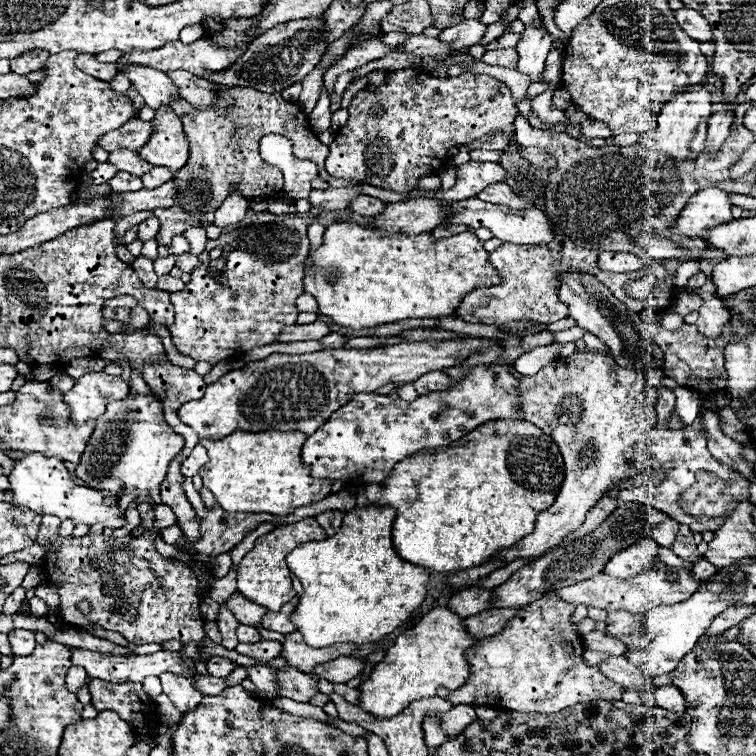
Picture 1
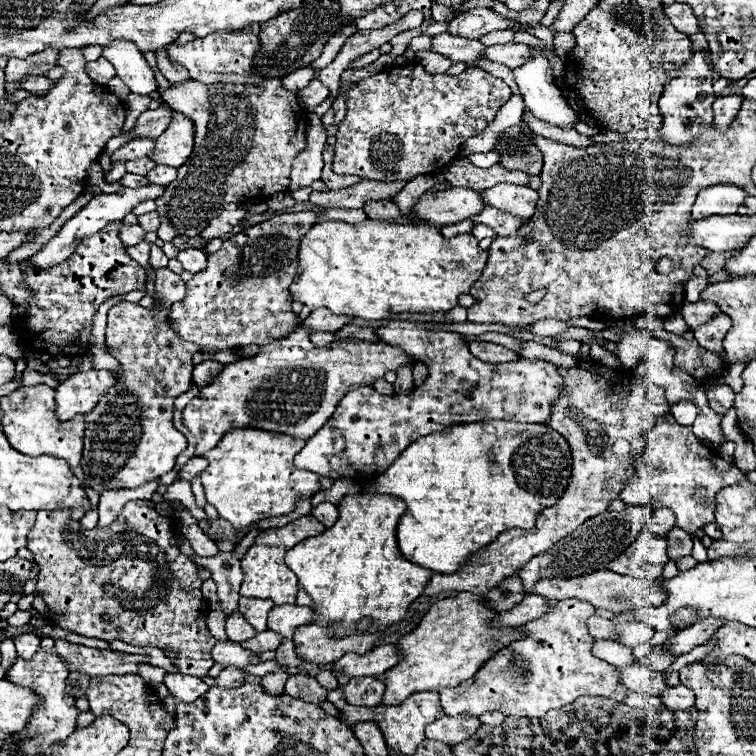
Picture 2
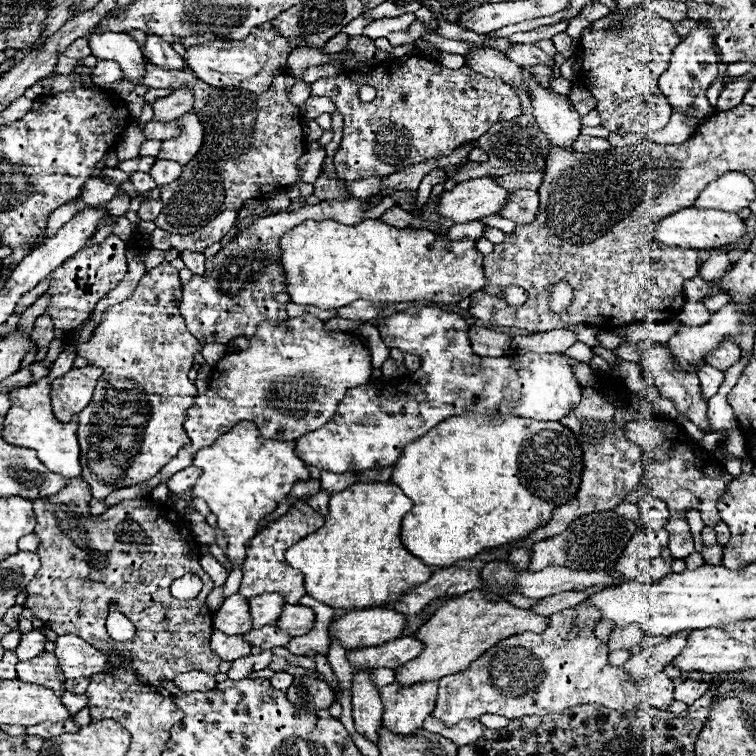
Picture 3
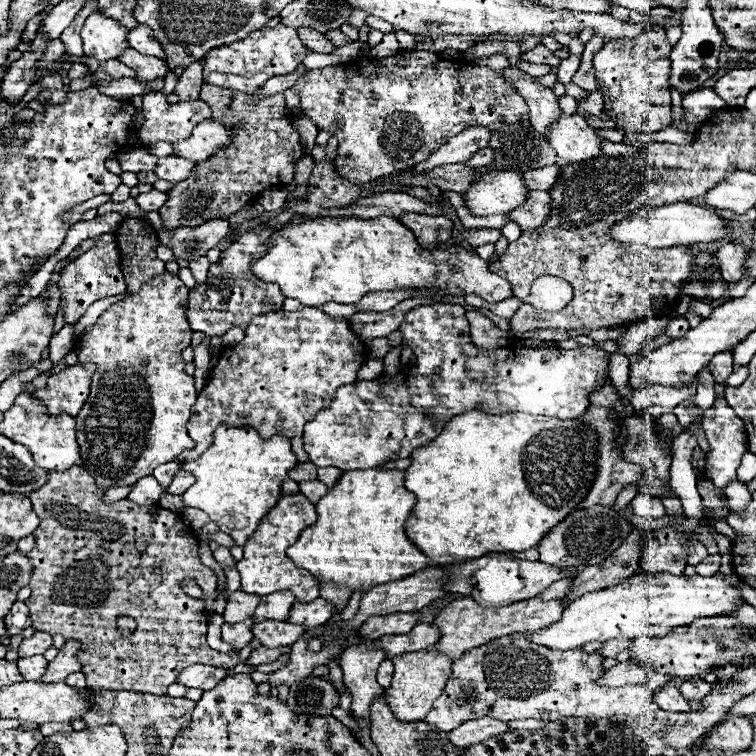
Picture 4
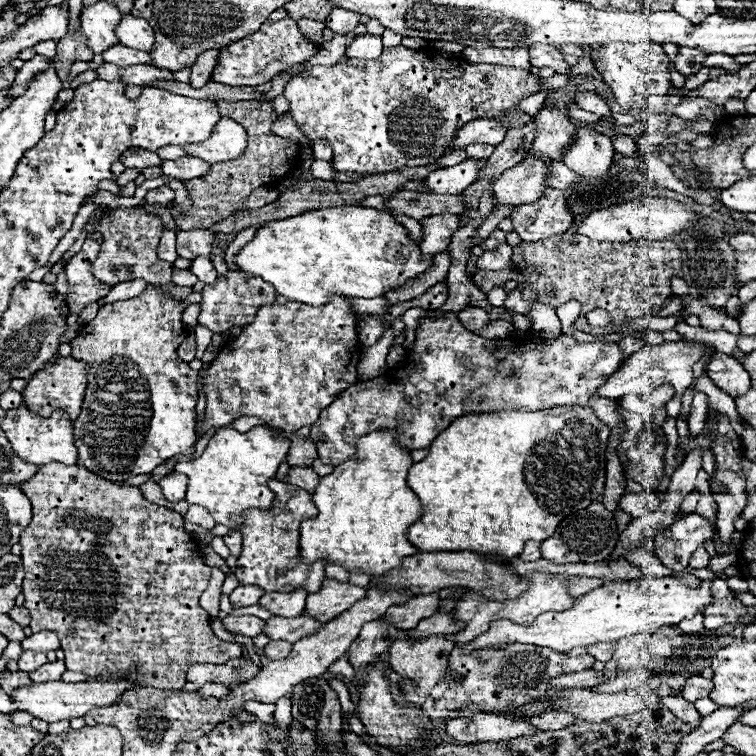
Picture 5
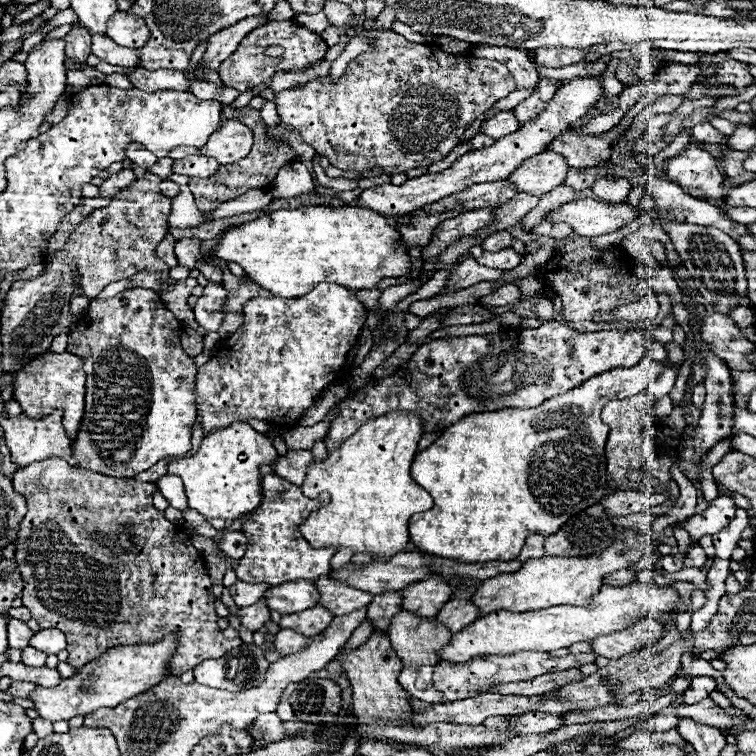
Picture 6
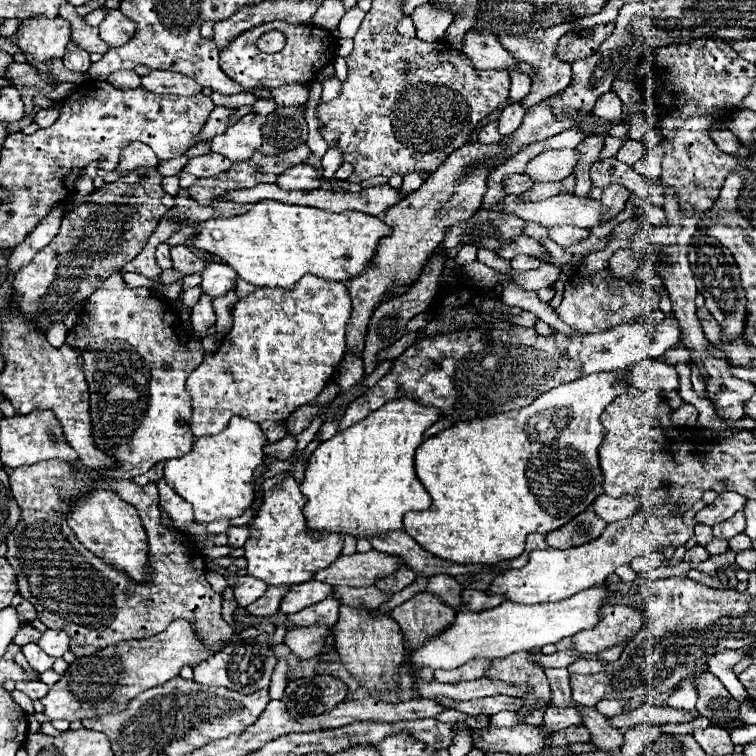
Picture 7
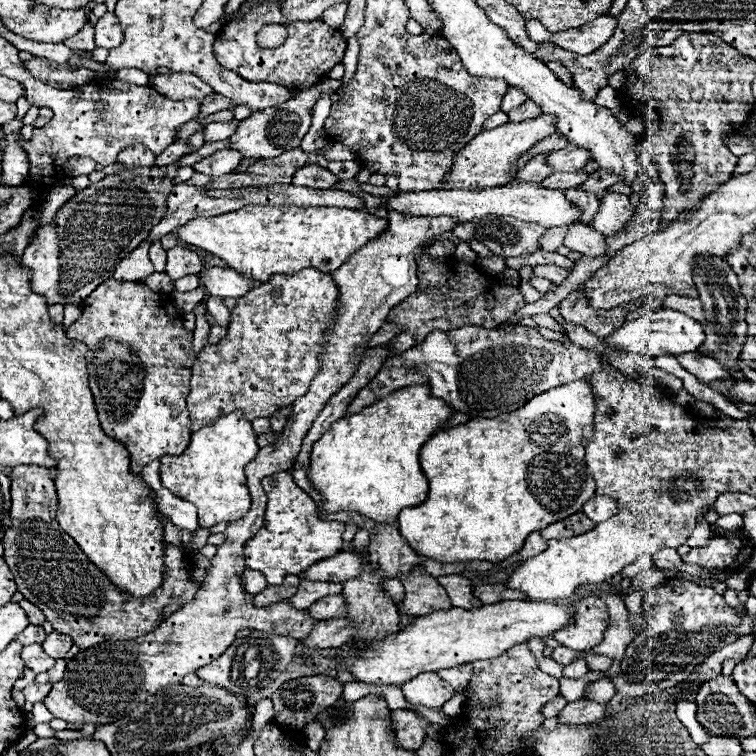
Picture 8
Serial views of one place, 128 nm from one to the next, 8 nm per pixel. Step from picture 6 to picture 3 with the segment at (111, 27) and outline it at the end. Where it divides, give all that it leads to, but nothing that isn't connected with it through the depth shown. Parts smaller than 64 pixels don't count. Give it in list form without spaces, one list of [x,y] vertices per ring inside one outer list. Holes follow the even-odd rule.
[[[154,34],[146,36],[146,42],[144,42],[142,50],[144,50],[144,56],[146,56],[148,62],[158,64],[158,66],[162,66],[162,68],[182,70],[182,66],[184,66],[182,58],[180,58],[180,56],[172,50],[172,46],[166,44],[160,36],[154,36]]]

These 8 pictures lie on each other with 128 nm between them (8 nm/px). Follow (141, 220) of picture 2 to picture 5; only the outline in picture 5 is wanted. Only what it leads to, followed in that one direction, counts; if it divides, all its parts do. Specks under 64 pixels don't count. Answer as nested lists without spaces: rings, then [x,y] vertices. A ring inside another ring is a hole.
[[[160,186],[156,190],[150,190],[146,194],[146,202],[148,204],[168,204],[174,200],[174,190],[168,186]]]

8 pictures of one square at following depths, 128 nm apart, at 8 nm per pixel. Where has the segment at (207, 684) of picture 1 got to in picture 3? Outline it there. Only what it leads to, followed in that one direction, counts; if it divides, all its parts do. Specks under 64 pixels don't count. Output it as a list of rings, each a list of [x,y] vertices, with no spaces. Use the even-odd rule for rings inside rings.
[[[260,652],[260,654],[250,654],[240,660],[232,662],[232,668],[228,670],[230,680],[240,680],[242,676],[250,676],[250,672],[264,670],[272,662],[272,652]]]

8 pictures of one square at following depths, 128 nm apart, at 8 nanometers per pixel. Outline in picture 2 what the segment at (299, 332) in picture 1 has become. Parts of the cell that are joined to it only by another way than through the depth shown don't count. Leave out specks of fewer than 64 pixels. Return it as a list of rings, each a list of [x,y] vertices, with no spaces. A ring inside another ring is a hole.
[[[326,308],[314,310],[302,324],[310,328],[310,332],[336,332],[342,326],[348,326],[350,322],[362,322],[354,316],[344,316],[344,314],[332,314]]]

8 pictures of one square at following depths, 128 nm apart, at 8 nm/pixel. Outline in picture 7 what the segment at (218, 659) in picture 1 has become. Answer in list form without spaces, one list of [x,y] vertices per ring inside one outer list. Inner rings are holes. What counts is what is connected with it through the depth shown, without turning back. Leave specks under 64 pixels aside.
[[[286,586],[286,588],[268,588],[262,598],[258,598],[250,606],[246,606],[246,612],[250,612],[252,616],[270,616],[270,614],[278,612],[280,602],[282,602],[282,598],[286,596],[288,590],[290,590],[290,586]]]

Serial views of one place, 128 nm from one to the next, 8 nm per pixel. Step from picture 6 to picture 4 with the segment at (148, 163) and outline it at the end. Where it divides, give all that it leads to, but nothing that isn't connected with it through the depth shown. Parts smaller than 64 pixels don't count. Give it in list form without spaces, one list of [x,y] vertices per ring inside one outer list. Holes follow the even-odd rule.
[[[134,148],[128,152],[118,154],[118,162],[122,170],[126,172],[144,172],[144,170],[154,170],[156,168],[156,156],[152,156],[146,148]]]

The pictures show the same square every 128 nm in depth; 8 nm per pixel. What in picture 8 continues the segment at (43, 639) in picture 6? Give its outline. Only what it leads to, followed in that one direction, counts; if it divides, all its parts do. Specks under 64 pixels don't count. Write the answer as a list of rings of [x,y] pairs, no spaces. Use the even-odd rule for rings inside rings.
[[[58,632],[48,634],[46,640],[42,642],[42,648],[52,658],[64,658],[66,652],[70,650],[70,646],[72,646],[72,638],[66,636],[66,634],[58,634]]]

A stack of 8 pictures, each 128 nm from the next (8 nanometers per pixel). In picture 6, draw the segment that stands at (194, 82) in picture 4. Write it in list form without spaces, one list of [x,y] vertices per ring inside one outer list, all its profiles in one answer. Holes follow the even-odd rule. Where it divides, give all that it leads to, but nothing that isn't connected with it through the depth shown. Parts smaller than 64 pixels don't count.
[[[262,14],[262,16],[250,16],[250,18],[244,18],[240,22],[236,22],[234,26],[230,28],[224,28],[216,34],[212,34],[208,38],[208,48],[202,56],[202,64],[210,70],[218,70],[218,64],[222,64],[222,60],[226,60],[226,56],[230,56],[230,52],[234,52],[234,48],[240,44],[240,40],[254,28],[266,24],[270,18],[268,14]]]

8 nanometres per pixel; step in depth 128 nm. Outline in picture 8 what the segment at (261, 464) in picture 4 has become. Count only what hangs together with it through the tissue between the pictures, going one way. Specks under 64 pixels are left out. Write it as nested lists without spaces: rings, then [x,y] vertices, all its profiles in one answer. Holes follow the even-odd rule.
[[[242,412],[220,416],[214,424],[208,424],[192,432],[190,446],[180,456],[162,456],[160,480],[174,496],[184,498],[198,508],[200,528],[216,526],[218,522],[234,522],[242,518],[250,508],[250,496],[246,488],[244,466],[258,454],[254,430]]]

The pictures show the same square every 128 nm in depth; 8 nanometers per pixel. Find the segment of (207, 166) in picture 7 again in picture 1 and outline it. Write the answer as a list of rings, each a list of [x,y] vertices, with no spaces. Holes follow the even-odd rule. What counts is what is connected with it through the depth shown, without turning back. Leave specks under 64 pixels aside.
[[[152,168],[150,172],[146,172],[146,176],[142,176],[142,182],[144,182],[144,188],[158,188],[164,182],[170,182],[172,178],[174,176],[170,168]]]

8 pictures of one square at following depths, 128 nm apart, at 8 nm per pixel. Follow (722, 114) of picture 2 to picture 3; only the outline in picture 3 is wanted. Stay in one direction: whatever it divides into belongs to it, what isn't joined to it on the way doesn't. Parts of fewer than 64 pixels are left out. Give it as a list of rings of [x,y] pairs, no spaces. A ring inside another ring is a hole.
[[[738,78],[738,80],[734,80],[734,82],[724,84],[724,88],[722,88],[722,92],[720,92],[720,98],[718,98],[716,110],[722,112],[722,108],[734,108],[734,106],[742,104],[742,98],[744,98],[744,94],[748,92],[750,84],[752,84],[752,82],[750,82],[748,78]]]

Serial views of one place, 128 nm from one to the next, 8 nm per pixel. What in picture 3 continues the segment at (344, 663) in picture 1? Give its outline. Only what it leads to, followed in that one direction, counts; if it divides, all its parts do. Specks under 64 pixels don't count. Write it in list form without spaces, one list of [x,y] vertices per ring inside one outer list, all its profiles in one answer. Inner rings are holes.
[[[414,636],[394,638],[386,644],[372,648],[354,648],[346,656],[352,668],[398,668],[422,652],[424,644]]]

